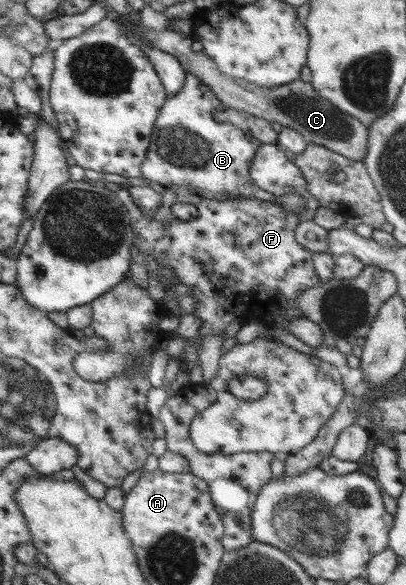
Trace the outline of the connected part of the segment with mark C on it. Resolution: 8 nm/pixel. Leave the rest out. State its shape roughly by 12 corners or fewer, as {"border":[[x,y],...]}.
{"border":[[140,25],[229,109],[355,161],[367,128],[309,82],[260,88],[222,74],[192,36]]}

